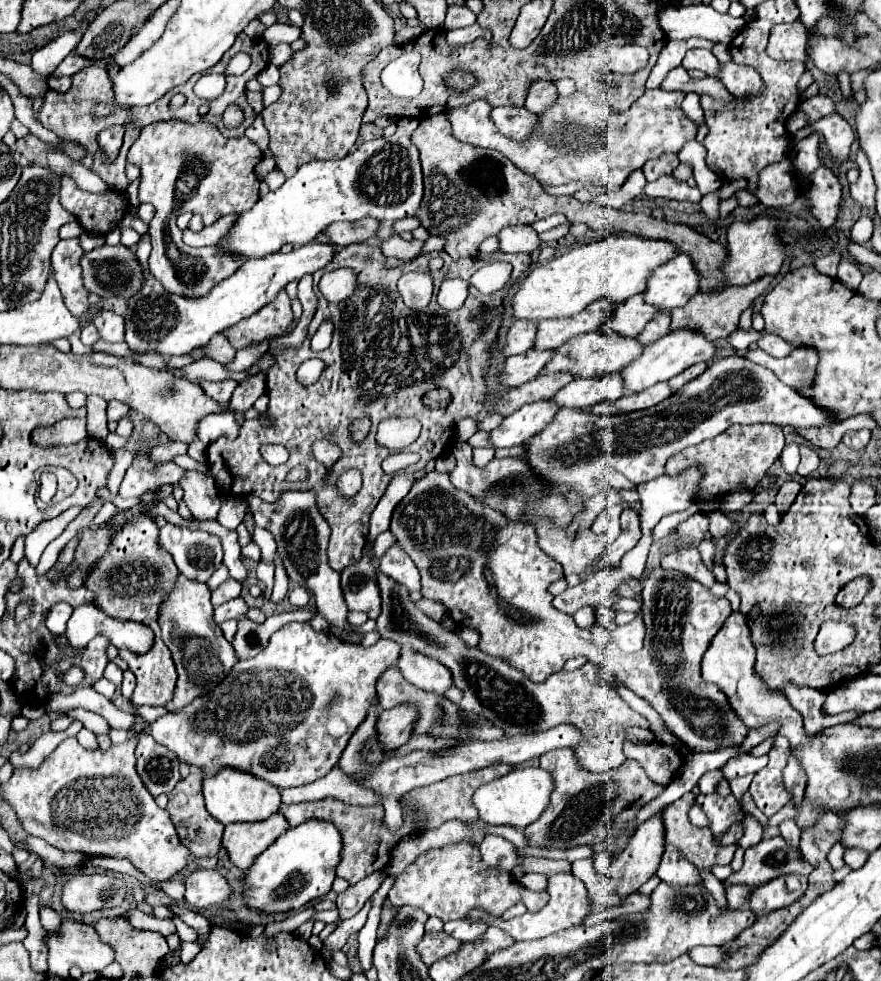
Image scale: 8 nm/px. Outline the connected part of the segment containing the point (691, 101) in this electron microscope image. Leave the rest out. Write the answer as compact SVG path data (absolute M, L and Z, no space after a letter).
M695 92L687 93L681 107L686 116L698 125L696 140L702 143L708 133L708 128L700 105L700 96Z

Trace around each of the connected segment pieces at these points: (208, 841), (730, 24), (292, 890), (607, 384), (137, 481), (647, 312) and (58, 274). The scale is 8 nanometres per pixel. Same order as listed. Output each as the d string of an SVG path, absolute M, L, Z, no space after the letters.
M192 771L186 779L178 781L178 785L172 789L172 793L168 795L168 813L170 819L178 831L178 837L182 841L182 845L186 845L190 849L190 855L200 859L200 857L214 857L220 849L222 849L222 833L224 833L224 825L220 821L216 821L214 817L210 817L210 813L204 807L204 799L202 799L202 777L198 771Z
M670 5L660 11L660 25L668 39L710 39L714 43L730 45L732 39L742 31L746 21L730 15L720 15L710 5Z
M310 819L280 835L246 871L246 903L266 913L290 911L312 899L324 897L334 883L336 867L342 861L342 833L330 821Z
M600 373L588 379L574 379L562 387L552 401L558 401L560 407L592 407L602 401L616 401L626 395L622 373Z
M140 435L134 447L134 461L120 485L120 497L140 497L142 493L152 491L164 483L176 483L178 479L182 479L182 473L184 469L180 469L174 461L156 465L152 461L150 439L146 435Z
M640 293L618 303L614 313L610 313L606 323L602 325L602 331L620 333L624 337L636 337L646 327L646 323L658 313L664 313L664 311L656 305L646 303L644 295Z
M78 239L60 241L52 251L52 275L58 281L62 295L66 297L66 305L74 309L74 313L82 313L86 309L88 293L82 285L78 257L82 257L82 249L78 249Z

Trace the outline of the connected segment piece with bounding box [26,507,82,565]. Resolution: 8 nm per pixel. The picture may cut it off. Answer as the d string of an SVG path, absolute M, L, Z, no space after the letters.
M70 507L68 511L64 511L62 515L54 517L54 519L48 519L48 521L42 521L28 537L26 537L26 559L36 565L38 563L38 557L42 555L42 549L46 549L46 545L58 537L66 525L82 511L82 507Z

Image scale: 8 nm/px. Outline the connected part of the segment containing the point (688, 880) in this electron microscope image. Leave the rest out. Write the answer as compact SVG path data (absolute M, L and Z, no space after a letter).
M666 845L662 863L660 863L656 875L672 887L704 885L698 869L694 869L694 865L690 865L686 859L682 859L678 849L672 849L672 845Z

